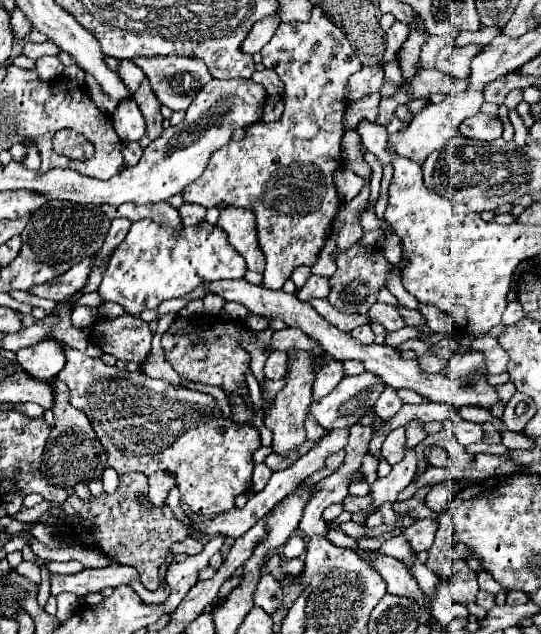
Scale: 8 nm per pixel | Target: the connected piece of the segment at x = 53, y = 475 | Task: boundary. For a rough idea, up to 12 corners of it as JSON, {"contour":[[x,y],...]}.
{"contour":[[54,390],[44,478],[60,488],[90,482],[106,452],[84,412]]}

